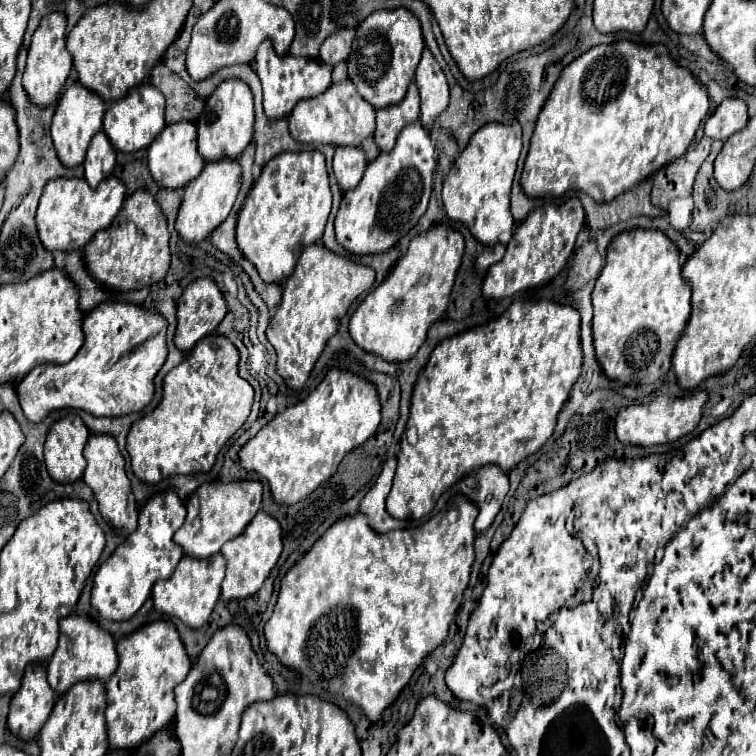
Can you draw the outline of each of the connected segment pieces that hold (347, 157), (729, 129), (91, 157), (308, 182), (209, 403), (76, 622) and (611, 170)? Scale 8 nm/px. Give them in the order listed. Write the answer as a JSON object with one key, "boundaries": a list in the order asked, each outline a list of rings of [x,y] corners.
{"boundaries":[[[[337,147],[335,149],[333,173],[341,191],[349,191],[351,187],[355,187],[361,181],[365,167],[367,167],[367,159],[361,147]]],[[[729,97],[725,99],[713,115],[707,117],[705,121],[705,137],[709,139],[729,139],[733,133],[741,131],[749,121],[747,115],[747,105],[743,99]]],[[[99,131],[93,137],[83,167],[85,167],[85,179],[91,185],[91,189],[95,189],[103,179],[111,175],[115,167],[115,147],[111,145],[111,141],[107,141],[107,135],[103,131]]],[[[321,151],[281,153],[273,157],[249,191],[237,219],[237,245],[257,267],[263,281],[285,283],[301,251],[321,239],[331,211],[331,189]]],[[[217,333],[203,337],[195,349],[163,379],[161,403],[137,423],[127,435],[131,469],[143,483],[157,483],[171,475],[207,473],[221,447],[247,421],[253,387],[237,373],[239,351]]],[[[81,615],[65,617],[63,621],[59,621],[59,627],[61,627],[59,647],[47,665],[49,685],[57,695],[63,695],[69,687],[73,687],[79,681],[87,681],[87,679],[107,681],[115,673],[117,669],[115,641],[107,629],[99,627],[95,621],[81,617]]],[[[617,41],[617,43],[611,43],[611,45],[597,45],[597,47],[589,49],[587,53],[583,53],[581,57],[577,57],[575,61],[571,61],[563,69],[559,81],[555,83],[555,87],[551,91],[551,97],[547,99],[547,105],[543,105],[543,109],[539,113],[535,133],[533,133],[533,139],[531,139],[531,149],[529,149],[529,155],[525,159],[525,167],[523,167],[523,173],[521,173],[521,189],[527,197],[545,197],[545,195],[557,197],[557,195],[563,195],[569,189],[579,189],[579,191],[585,191],[587,195],[595,197],[595,201],[611,201],[619,193],[625,193],[627,189],[631,189],[639,181],[653,175],[657,169],[661,169],[667,163],[679,159],[687,151],[687,147],[691,145],[691,141],[695,137],[695,131],[697,131],[699,123],[703,121],[703,117],[707,115],[707,111],[709,111],[707,89],[687,69],[679,67],[669,57],[667,47],[663,47],[663,45],[637,45],[637,43],[631,43],[631,41]]]]}

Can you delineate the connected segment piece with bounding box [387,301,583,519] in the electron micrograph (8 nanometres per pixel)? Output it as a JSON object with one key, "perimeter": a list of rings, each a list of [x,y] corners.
{"perimeter":[[[515,301],[503,317],[441,341],[421,371],[405,433],[397,455],[397,473],[387,495],[387,511],[395,519],[429,515],[445,489],[483,465],[497,465],[505,473],[537,453],[553,435],[557,415],[579,379],[583,355],[579,349],[579,311],[553,301]]]}

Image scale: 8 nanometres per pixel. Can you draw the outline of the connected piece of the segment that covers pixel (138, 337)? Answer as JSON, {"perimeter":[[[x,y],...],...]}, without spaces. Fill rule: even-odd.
{"perimeter":[[[103,303],[83,317],[87,339],[67,365],[39,365],[19,385],[17,395],[29,421],[39,423],[55,409],[83,409],[97,417],[141,411],[153,399],[153,377],[167,357],[167,321],[133,303]]]}

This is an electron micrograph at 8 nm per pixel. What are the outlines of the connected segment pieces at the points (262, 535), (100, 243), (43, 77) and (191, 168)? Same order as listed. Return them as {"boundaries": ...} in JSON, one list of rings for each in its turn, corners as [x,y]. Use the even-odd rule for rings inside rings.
{"boundaries":[[[[259,511],[253,521],[247,525],[247,529],[235,537],[233,541],[225,543],[221,553],[227,559],[227,577],[221,585],[221,599],[247,599],[255,595],[263,581],[269,577],[271,569],[275,567],[279,555],[283,551],[281,541],[281,525],[275,517]]],[[[137,189],[125,201],[109,229],[99,231],[85,245],[85,269],[103,287],[117,291],[135,291],[161,281],[169,271],[169,231],[167,221],[155,197]]],[[[51,13],[43,17],[39,29],[33,35],[31,41],[31,53],[27,55],[27,67],[23,73],[23,87],[27,91],[27,97],[37,107],[49,107],[59,99],[59,91],[65,85],[69,71],[73,69],[71,53],[65,49],[65,15],[63,13]]],[[[179,121],[179,125],[167,125],[149,147],[149,171],[153,179],[165,189],[185,187],[187,181],[193,181],[195,177],[199,177],[203,167],[205,167],[205,161],[197,151],[195,123]]]]}

